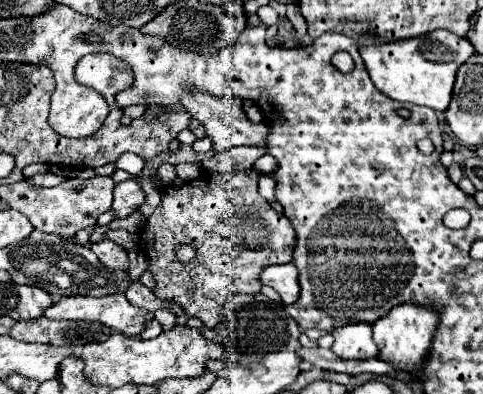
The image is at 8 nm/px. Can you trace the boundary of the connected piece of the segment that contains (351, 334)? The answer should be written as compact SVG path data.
M357 322L357 324L335 328L333 338L335 342L331 350L337 354L337 358L361 360L361 358L375 358L379 354L377 344L373 342L373 328L367 322Z

